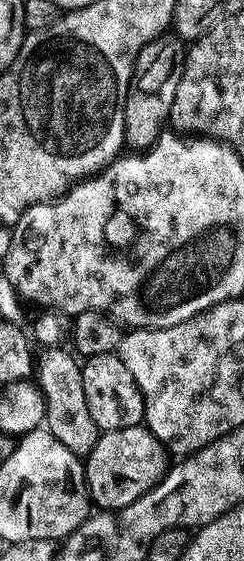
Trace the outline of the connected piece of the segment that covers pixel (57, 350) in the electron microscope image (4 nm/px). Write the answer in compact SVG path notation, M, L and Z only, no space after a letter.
M64 347L45 348L41 352L44 353L41 357L39 354L34 377L46 403L46 415L44 416L46 427L58 439L58 443L70 447L72 453L84 459L98 443L102 430L97 427L94 418L90 416L90 407L86 407L86 391L82 391L81 362L71 352L68 354L66 350L67 348Z

